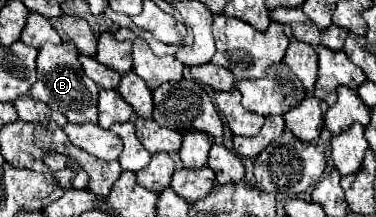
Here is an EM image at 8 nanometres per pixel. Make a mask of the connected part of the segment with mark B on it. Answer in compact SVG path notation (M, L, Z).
M44 44L36 58L36 72L38 80L30 90L30 96L34 100L40 100L52 110L62 112L72 124L98 124L98 86L82 72L74 44Z

